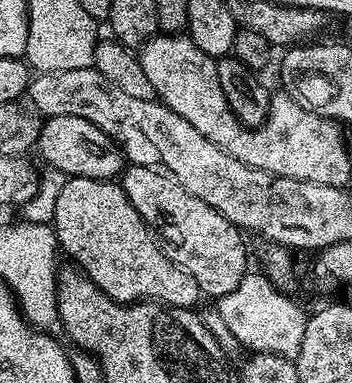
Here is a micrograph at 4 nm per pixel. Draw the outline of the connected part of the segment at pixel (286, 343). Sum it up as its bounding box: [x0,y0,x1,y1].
[215,273,307,359]

